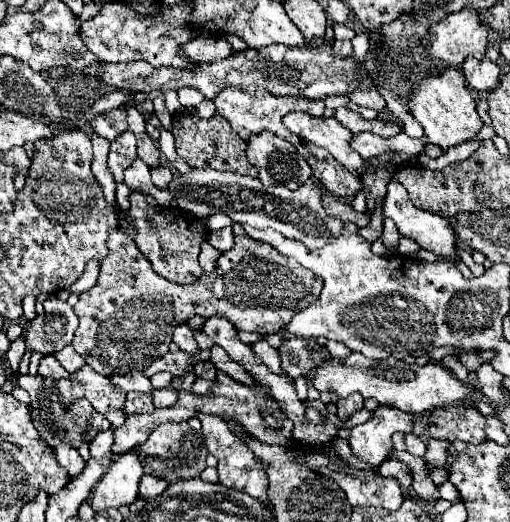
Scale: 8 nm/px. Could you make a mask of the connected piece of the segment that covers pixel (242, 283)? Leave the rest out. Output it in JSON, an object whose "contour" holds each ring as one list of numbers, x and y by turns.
{"contour":[[233,223,231,229,235,235,233,249,225,251,219,257,217,269,213,273,203,273,199,281,191,285,177,285,177,283,169,283,169,279,163,279,159,273,153,271,149,259,143,257,143,253,135,247,131,237,127,237,117,229,111,231,107,241,109,257,101,263,97,285,81,293,79,303,73,309,75,315,79,317,79,327,73,337,73,349,85,359,85,363,91,369,109,377,117,373,123,375,127,371,143,371,155,359,163,357,169,351,169,343,173,335,171,329,179,323,185,323,193,315,201,315,201,317,223,315,239,331,255,331,261,335,283,331,283,327,287,327,287,323,291,321,291,315,295,315,299,309,309,307,319,297,323,279,319,279,311,271,299,269,299,265,293,259,283,257,269,243,249,237,241,225]]}

